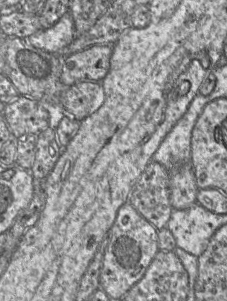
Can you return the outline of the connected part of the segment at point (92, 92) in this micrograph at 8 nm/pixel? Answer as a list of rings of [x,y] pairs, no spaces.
[[[82,81],[66,88],[62,97],[62,106],[67,115],[81,122],[97,111],[104,101],[105,93],[101,83]]]

